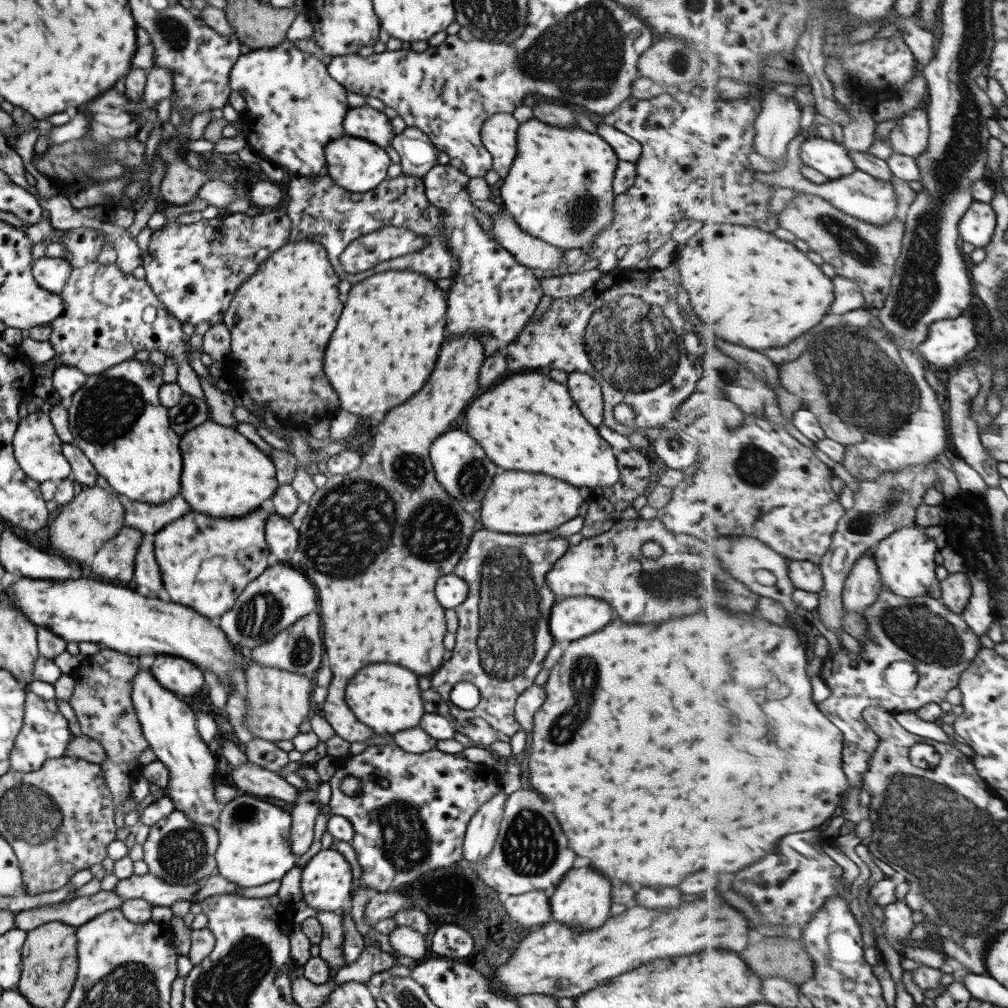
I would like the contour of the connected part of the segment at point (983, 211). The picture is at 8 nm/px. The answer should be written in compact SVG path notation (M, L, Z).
M975 201L960 222L963 243L987 247L996 236L998 216L992 203Z

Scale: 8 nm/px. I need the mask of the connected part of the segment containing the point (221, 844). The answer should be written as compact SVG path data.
M243 794L226 802L217 817L215 830L218 837L218 846L214 854L217 874L235 886L250 888L280 880L294 866L295 857L289 848L290 814L261 798Z

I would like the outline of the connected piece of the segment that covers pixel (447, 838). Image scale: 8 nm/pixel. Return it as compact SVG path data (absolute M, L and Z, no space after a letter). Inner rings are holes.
M379 744L379 746L364 747L361 752L357 752L357 755L344 755L335 758L336 771L333 773L331 778L328 780L330 785L330 799L326 805L329 809L328 815L335 815L345 818L353 828L353 838L351 838L350 844L355 852L355 857L358 862L358 866L361 866L361 883L367 887L369 892L390 892L399 889L399 886L403 884L409 884L411 880L423 876L425 872L429 870L437 870L437 868L449 868L453 864L457 864L462 856L462 841L466 830L467 822L471 819L471 816L477 812L477 808L485 801L489 801L491 797L495 796L499 790L499 774L493 767L486 766L483 764L477 764L470 762L463 757L463 754L457 752L456 754L448 754L433 749L427 752L413 754L401 750L395 744ZM346 776L354 776L359 779L359 792L355 796L347 796L339 790L341 781Z

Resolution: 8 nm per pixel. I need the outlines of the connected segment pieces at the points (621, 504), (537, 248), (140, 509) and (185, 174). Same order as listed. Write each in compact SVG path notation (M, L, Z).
M631 447L624 451L615 451L614 455L619 470L617 482L611 486L595 487L587 490L587 498L584 500L584 503L587 504L587 513L583 517L582 527L579 530L582 538L607 532L613 524L621 519L621 511L631 506L634 498L645 495L647 490L655 483L653 473L649 472L649 462L646 457L639 453L639 450Z
M504 210L490 218L493 227L491 238L510 252L515 260L527 268L543 270L563 270L567 265L564 251L523 232L517 223Z
M118 495L118 499L124 508L124 526L136 528L143 535L152 536L165 524L189 512L189 506L187 502L183 502L181 496L173 495L157 504L131 500L123 495Z
M176 138L158 146L159 162L163 165L163 176L159 184L159 194L167 204L181 206L193 200L201 185L210 180L202 170L193 170L185 165L177 149L181 143Z

